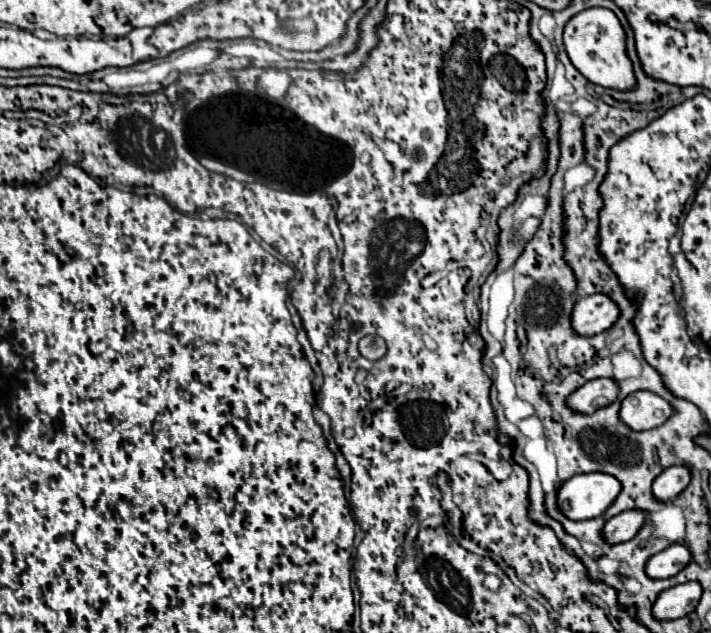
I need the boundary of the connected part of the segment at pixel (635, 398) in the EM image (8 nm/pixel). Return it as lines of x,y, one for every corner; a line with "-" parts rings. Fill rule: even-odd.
638,390
630,394
620,408
620,420
632,430
652,430
666,422
670,414
674,414
670,402
648,390

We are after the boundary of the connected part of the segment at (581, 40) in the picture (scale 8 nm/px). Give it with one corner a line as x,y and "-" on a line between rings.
588,8
568,20
564,28
564,48
582,76
612,90
634,90
634,68
626,54
626,32
608,8

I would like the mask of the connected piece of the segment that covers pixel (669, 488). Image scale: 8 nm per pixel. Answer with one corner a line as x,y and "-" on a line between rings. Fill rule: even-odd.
670,466
662,470
662,474
654,480
652,492
658,500
664,502
676,498
688,484
690,484
690,470
686,470
686,466

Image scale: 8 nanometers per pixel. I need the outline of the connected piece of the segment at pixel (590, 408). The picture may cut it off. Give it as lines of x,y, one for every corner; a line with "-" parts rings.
596,378
586,382
584,386
580,386
570,398
568,398
568,406
584,412
584,414
592,414
598,408
608,406
610,402
616,402
618,398
618,384
612,378

